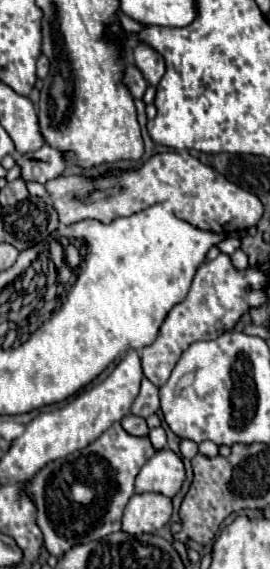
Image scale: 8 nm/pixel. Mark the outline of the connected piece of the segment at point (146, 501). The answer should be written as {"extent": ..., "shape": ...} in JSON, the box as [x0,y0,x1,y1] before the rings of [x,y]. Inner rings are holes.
{"extent":[123,493,171,535],"shape":[[[135,493],[123,513],[123,531],[131,535],[153,533],[169,523],[171,499],[161,493]]]}

